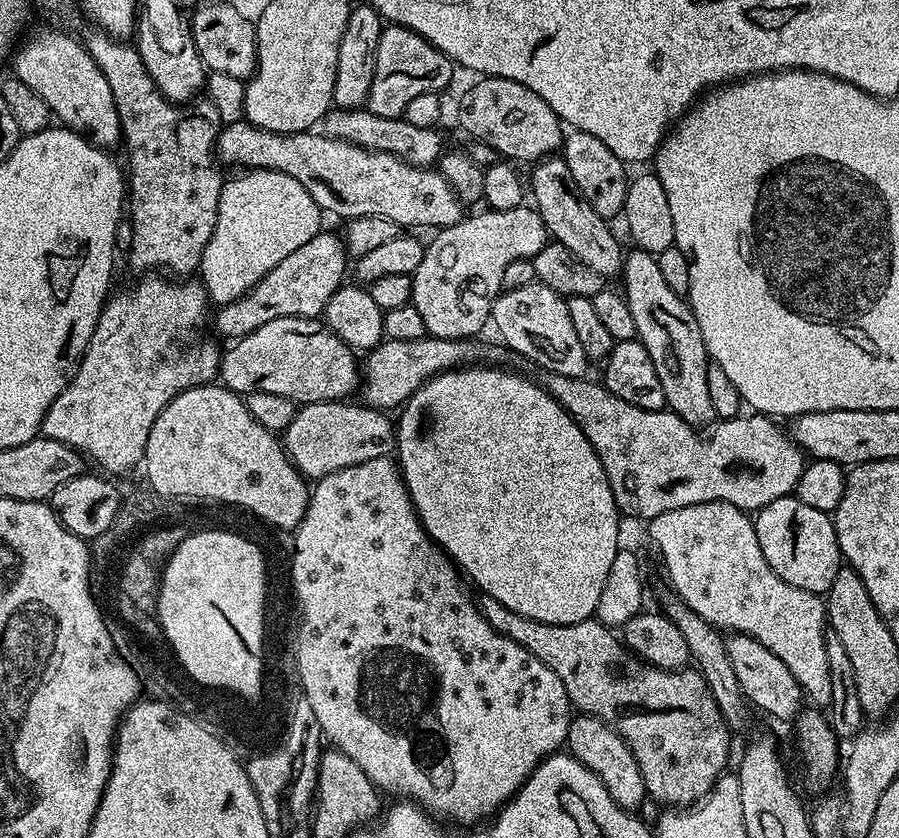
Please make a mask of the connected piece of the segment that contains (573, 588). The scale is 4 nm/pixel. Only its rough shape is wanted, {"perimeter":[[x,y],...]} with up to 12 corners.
{"perimeter":[[535,379],[399,409],[424,531],[543,624],[595,613],[622,513]]}

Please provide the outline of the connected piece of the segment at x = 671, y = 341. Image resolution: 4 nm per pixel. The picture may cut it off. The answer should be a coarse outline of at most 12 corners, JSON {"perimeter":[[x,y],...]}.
{"perimeter":[[653,253],[624,257],[622,291],[662,381],[688,424],[717,419],[710,357],[685,297]]}

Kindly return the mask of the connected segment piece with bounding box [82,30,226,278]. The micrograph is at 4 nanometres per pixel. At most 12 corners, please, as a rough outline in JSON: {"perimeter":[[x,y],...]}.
{"perimeter":[[82,36],[128,147],[136,274],[199,269],[226,179],[213,107]]}

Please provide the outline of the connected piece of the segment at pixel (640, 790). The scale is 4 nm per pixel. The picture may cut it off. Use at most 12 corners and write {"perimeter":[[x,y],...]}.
{"perimeter":[[573,715],[566,748],[623,808],[646,800],[642,770],[616,729]]}

